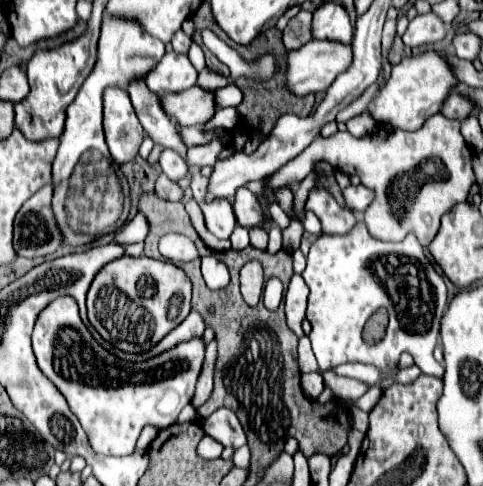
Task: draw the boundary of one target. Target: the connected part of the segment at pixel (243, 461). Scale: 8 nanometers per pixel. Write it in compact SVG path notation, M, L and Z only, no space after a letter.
M248 445L236 449L232 461L234 461L236 467L244 467L244 469L248 469L248 467L250 467L250 449L248 449Z

